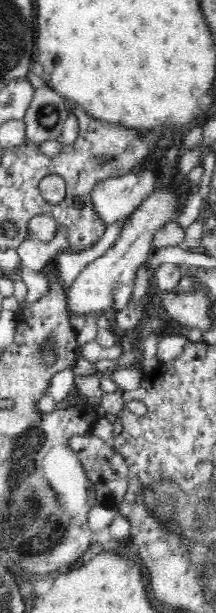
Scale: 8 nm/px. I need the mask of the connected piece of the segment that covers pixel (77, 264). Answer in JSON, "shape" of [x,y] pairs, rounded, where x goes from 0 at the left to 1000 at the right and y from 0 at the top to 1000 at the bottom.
{"shape":[[[556,364],[491,369],[477,383],[421,403],[366,409],[282,406],[250,416],[250,423],[264,423],[278,458],[301,475],[315,475],[407,429],[468,419],[514,403],[546,382]]]}

